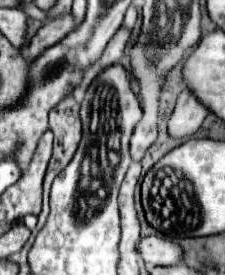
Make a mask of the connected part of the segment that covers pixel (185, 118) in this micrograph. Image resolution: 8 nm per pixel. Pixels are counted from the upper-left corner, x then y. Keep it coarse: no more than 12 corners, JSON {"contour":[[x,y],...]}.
{"contour":[[184,90],[168,120],[172,138],[192,136],[208,116]]}

